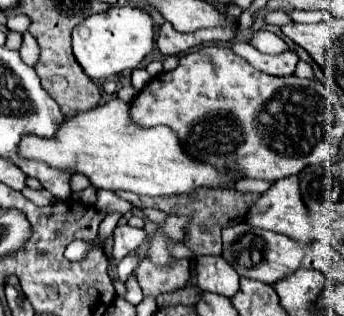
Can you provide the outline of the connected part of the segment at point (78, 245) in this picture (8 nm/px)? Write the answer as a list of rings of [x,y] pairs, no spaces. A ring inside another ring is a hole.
[[[73,240],[69,246],[67,246],[67,250],[65,250],[65,256],[71,260],[71,262],[77,262],[77,260],[83,260],[85,256],[87,256],[87,250],[89,250],[91,246],[87,244],[87,242],[83,242],[83,240]]]

